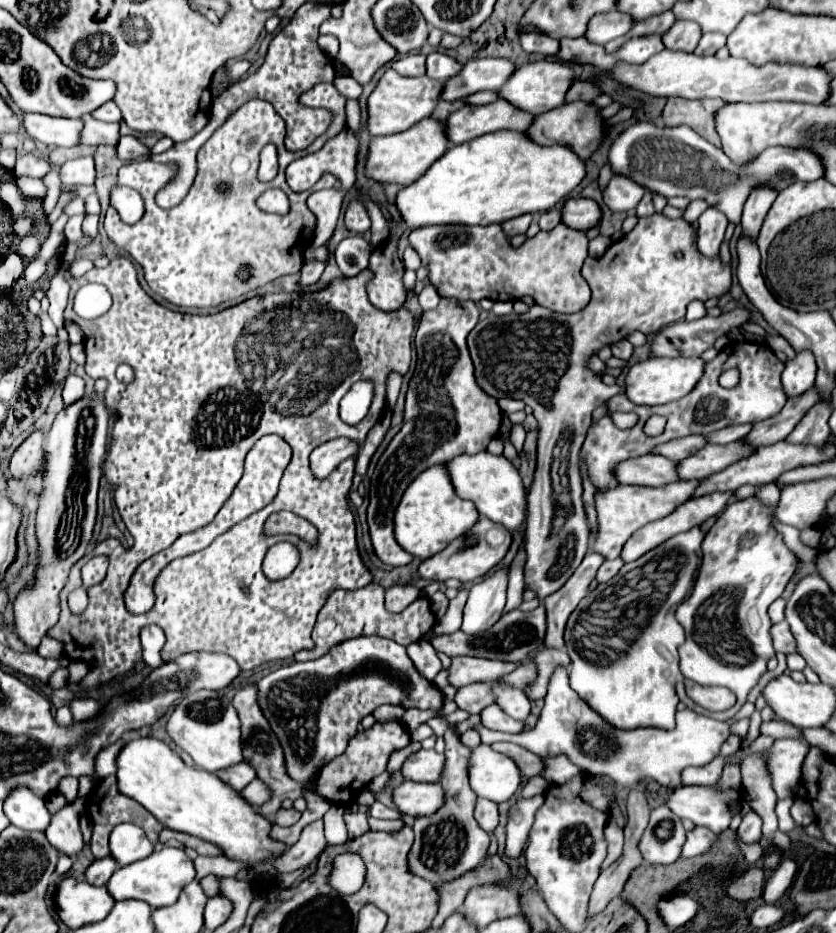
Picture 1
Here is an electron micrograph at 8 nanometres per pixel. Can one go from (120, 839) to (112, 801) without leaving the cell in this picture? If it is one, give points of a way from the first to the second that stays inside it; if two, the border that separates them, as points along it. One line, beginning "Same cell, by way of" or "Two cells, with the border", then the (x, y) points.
Two cells, with the border (110, 856), (109, 837), (111, 831), (121, 823), (127, 822), (138, 825), (145, 831), (149, 841), (154, 844)

